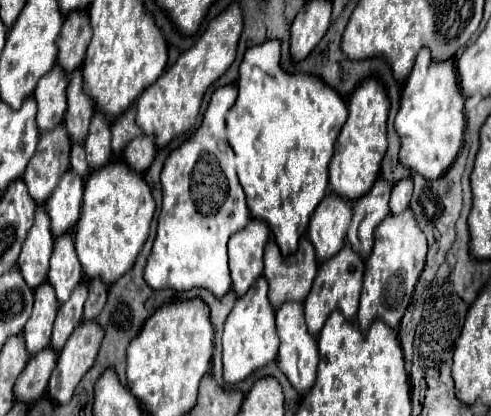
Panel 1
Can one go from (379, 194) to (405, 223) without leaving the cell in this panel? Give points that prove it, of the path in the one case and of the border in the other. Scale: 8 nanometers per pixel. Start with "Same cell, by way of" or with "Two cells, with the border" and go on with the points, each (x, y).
Two cells, with the border (364, 261), (367, 261), (367, 258), (371, 255), (374, 246), (374, 233), (377, 226), (380, 226), (381, 222), (391, 215)

